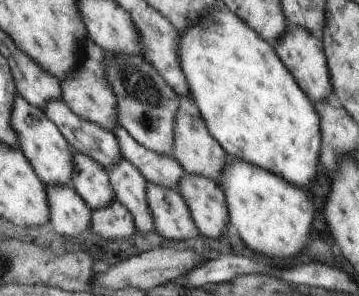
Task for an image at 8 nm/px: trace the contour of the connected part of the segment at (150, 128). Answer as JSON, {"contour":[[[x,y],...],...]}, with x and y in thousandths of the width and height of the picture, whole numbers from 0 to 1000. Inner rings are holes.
{"contour":[[[295,176],[292,250],[326,334],[334,422],[401,497],[479,527],[487,503],[487,402],[499,375],[501,321],[396,182]]]}

